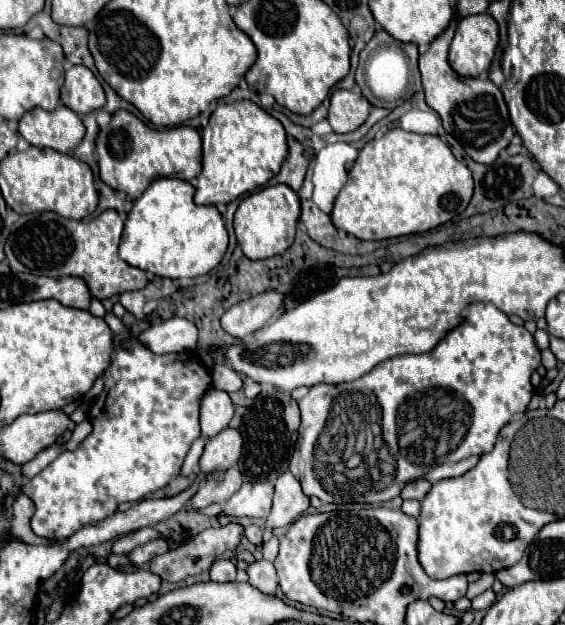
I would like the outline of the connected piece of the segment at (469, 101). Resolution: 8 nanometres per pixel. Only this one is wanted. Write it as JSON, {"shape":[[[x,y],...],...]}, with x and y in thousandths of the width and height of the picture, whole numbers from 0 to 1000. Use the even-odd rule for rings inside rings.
{"shape":[[[809,32],[795,38],[795,45],[773,58],[759,80],[742,90],[742,112],[749,125],[749,144],[756,166],[781,186],[784,205],[823,237],[827,250],[834,250],[848,262],[869,262],[883,250],[890,237],[901,234],[912,205],[901,192],[901,179],[890,160],[887,144],[862,125],[819,125],[791,99],[791,80],[802,64],[809,45]]]}

